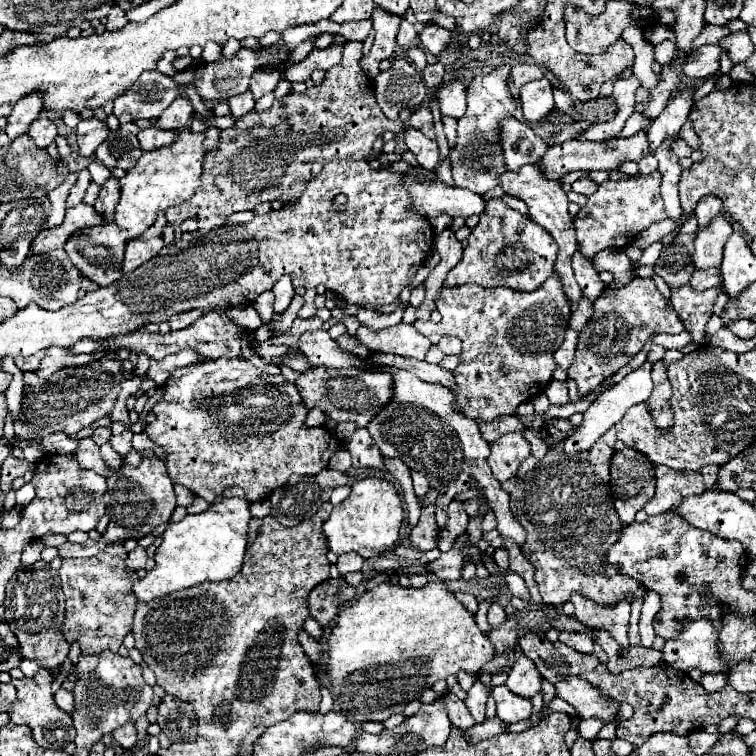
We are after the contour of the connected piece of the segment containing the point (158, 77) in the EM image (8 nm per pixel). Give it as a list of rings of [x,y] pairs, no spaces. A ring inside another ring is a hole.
[[[144,71],[124,95],[114,99],[114,115],[130,115],[132,119],[160,117],[176,97],[176,83],[168,75],[162,75],[160,71]]]

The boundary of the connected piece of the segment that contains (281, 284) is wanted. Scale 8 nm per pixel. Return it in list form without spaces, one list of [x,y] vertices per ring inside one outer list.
[[[288,275],[280,277],[280,281],[274,285],[274,295],[276,295],[276,301],[274,301],[274,311],[276,313],[282,313],[288,309],[292,297],[294,297],[294,285],[292,285],[292,279]]]

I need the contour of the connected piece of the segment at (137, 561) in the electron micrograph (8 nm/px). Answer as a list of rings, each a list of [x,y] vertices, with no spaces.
[[[136,547],[136,549],[130,551],[128,557],[126,557],[126,565],[128,565],[128,569],[132,569],[132,571],[142,569],[142,567],[146,565],[146,561],[148,561],[148,555],[146,555],[146,549],[144,549],[144,547]]]

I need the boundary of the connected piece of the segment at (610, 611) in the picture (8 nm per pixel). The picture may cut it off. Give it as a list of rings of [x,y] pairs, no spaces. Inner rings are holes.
[[[572,593],[570,599],[576,607],[574,617],[592,629],[606,629],[622,645],[628,647],[628,623],[630,623],[630,603],[622,599],[616,605],[600,605],[586,595]]]

